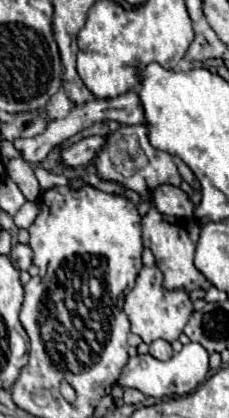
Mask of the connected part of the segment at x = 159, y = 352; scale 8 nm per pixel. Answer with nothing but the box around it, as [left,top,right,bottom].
[149,339,173,361]

